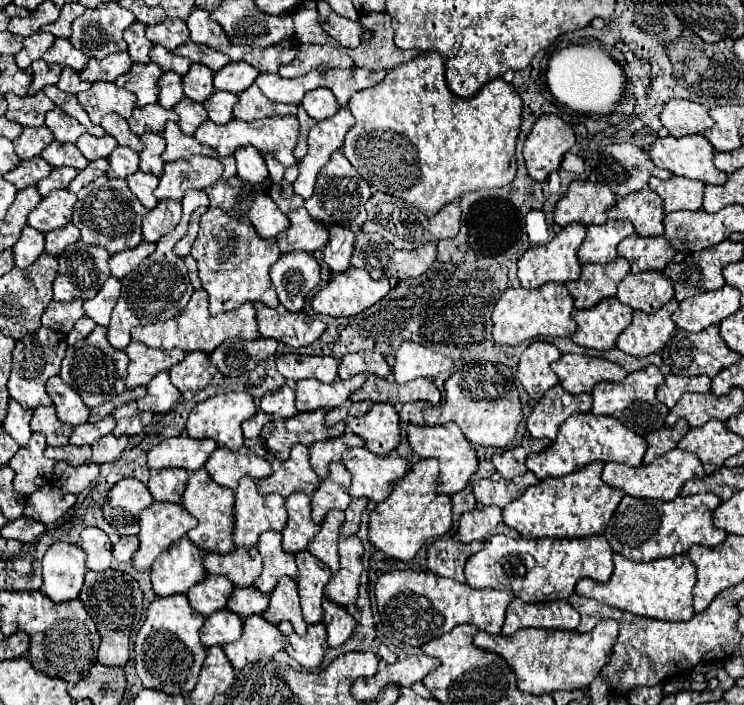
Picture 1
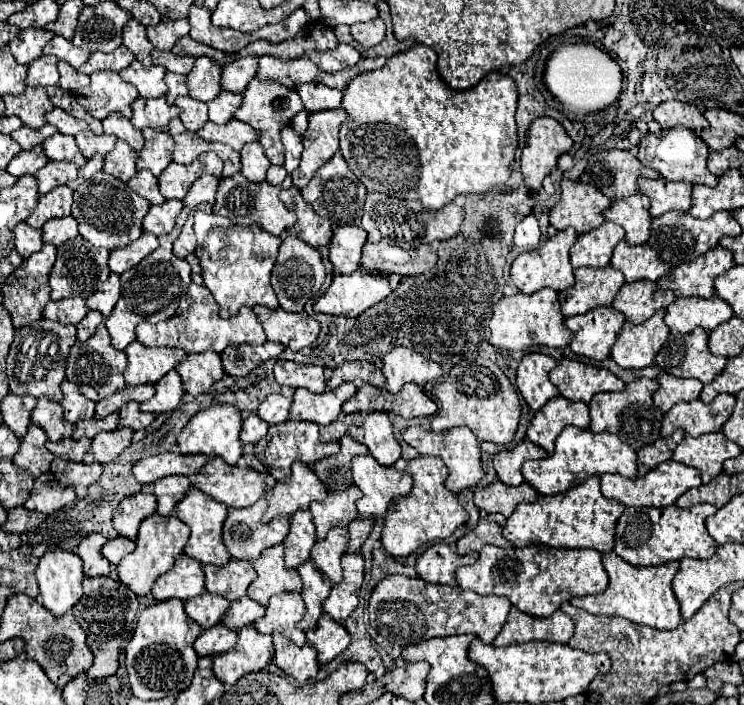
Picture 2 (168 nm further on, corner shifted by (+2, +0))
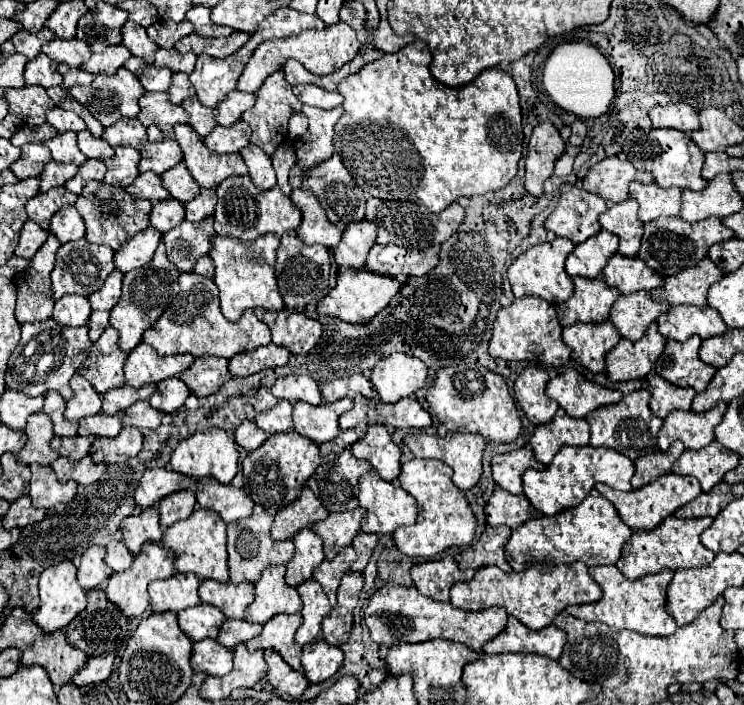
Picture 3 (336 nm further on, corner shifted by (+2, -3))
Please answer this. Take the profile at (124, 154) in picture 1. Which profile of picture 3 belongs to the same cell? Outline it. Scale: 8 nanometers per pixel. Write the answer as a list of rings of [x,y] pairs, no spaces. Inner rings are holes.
[[[116,147],[114,157],[106,159],[104,165],[108,167],[106,171],[106,183],[108,185],[118,185],[118,187],[128,187],[134,183],[138,177],[138,161],[140,161],[140,151],[132,147]]]

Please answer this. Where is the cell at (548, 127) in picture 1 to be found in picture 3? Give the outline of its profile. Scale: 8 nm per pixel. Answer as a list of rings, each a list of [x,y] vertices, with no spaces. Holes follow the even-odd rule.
[[[544,121],[534,127],[528,157],[526,157],[526,173],[524,187],[530,195],[540,197],[544,193],[544,181],[552,175],[556,159],[564,153],[564,141],[552,121]]]

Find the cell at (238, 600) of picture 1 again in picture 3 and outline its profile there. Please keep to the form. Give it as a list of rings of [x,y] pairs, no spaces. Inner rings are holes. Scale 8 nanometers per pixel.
[[[226,619],[226,623],[222,625],[222,631],[220,631],[220,635],[218,635],[216,641],[222,647],[226,647],[226,649],[232,651],[236,645],[250,641],[260,631],[262,631],[262,625],[254,625],[254,623],[248,623],[244,619]]]

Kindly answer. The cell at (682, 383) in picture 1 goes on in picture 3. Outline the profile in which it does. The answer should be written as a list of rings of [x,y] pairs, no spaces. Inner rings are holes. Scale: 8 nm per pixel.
[[[656,373],[646,375],[648,381],[648,391],[652,393],[650,399],[650,409],[656,417],[666,419],[668,413],[682,409],[682,411],[690,411],[690,403],[696,395],[694,389],[690,387],[676,387],[672,383],[668,383],[666,379],[662,379]]]

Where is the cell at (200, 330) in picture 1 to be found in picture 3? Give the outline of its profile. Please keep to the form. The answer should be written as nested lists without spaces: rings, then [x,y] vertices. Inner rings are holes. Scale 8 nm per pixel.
[[[194,271],[182,273],[178,277],[180,293],[174,297],[170,307],[162,313],[162,317],[144,333],[144,343],[152,345],[160,355],[176,355],[176,353],[190,353],[194,357],[202,355],[216,355],[230,359],[236,353],[252,351],[256,347],[268,345],[270,329],[262,323],[254,311],[246,311],[238,321],[228,321],[220,311],[218,287],[212,279],[206,279]]]

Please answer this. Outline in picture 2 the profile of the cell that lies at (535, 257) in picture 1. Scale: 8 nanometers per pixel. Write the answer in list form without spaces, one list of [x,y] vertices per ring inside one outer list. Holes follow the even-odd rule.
[[[566,228],[562,232],[558,232],[556,236],[548,238],[542,246],[538,246],[536,250],[530,252],[522,252],[510,268],[512,280],[518,286],[518,290],[522,290],[524,294],[534,294],[542,288],[552,288],[556,292],[566,290],[568,286],[574,284],[574,268],[570,264],[570,248],[576,242],[578,232],[574,228]]]

